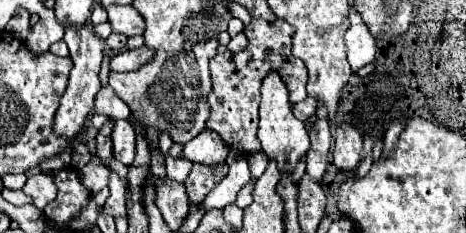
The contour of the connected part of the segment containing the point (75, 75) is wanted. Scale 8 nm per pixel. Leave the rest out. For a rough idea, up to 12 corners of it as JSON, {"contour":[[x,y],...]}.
{"contour":[[68,25],[74,69],[54,117],[54,133],[74,137],[100,89],[104,41]]}

